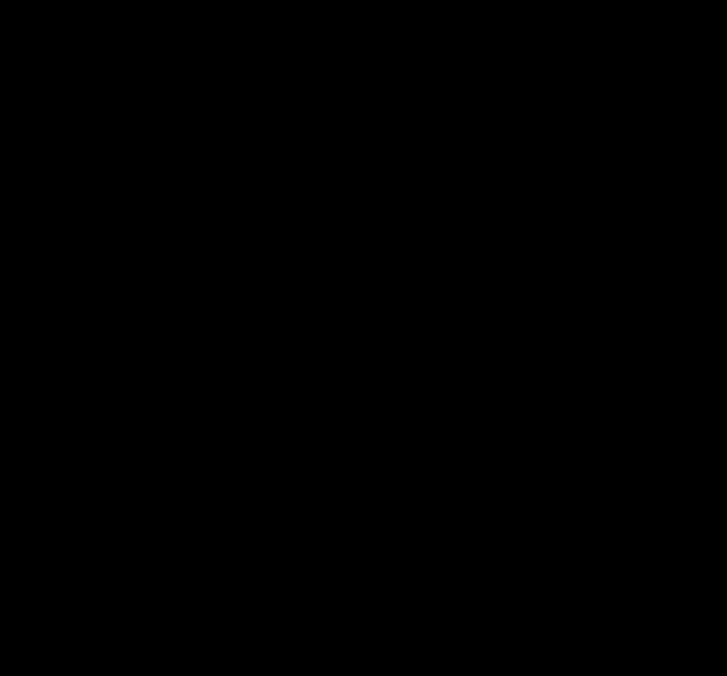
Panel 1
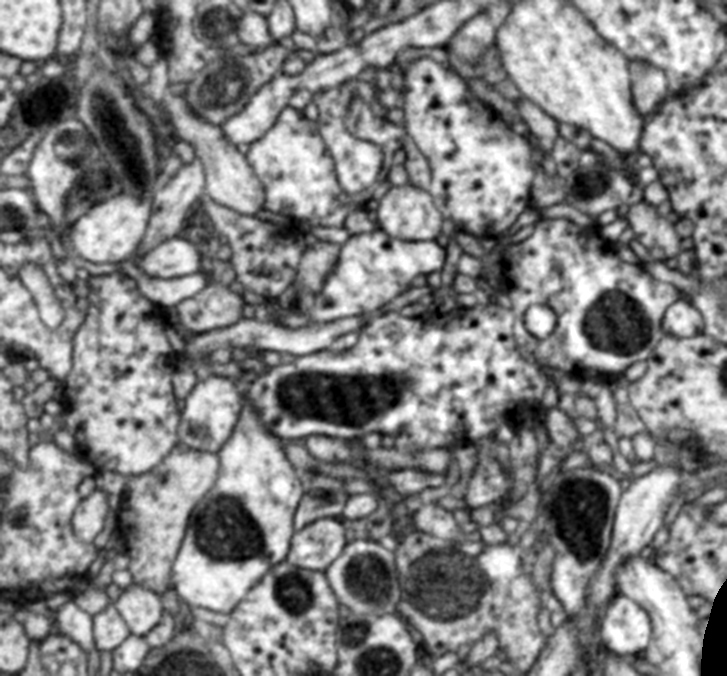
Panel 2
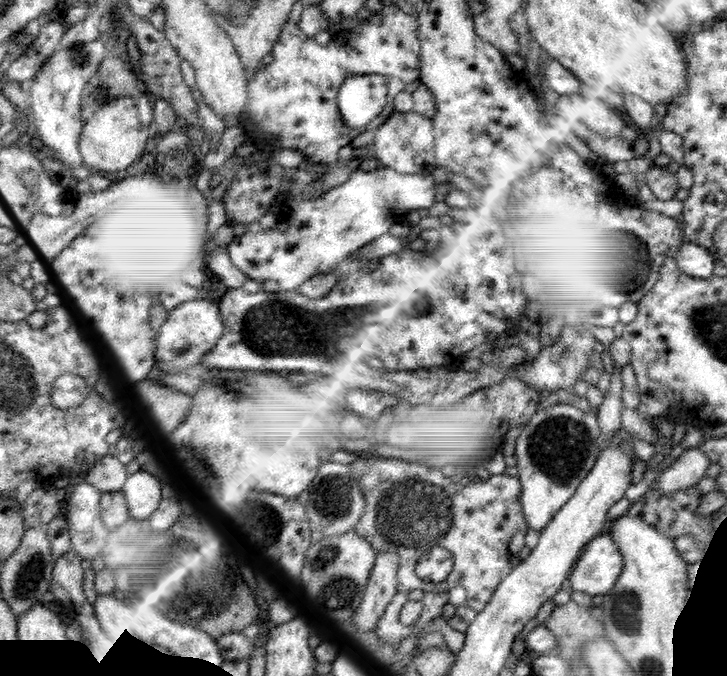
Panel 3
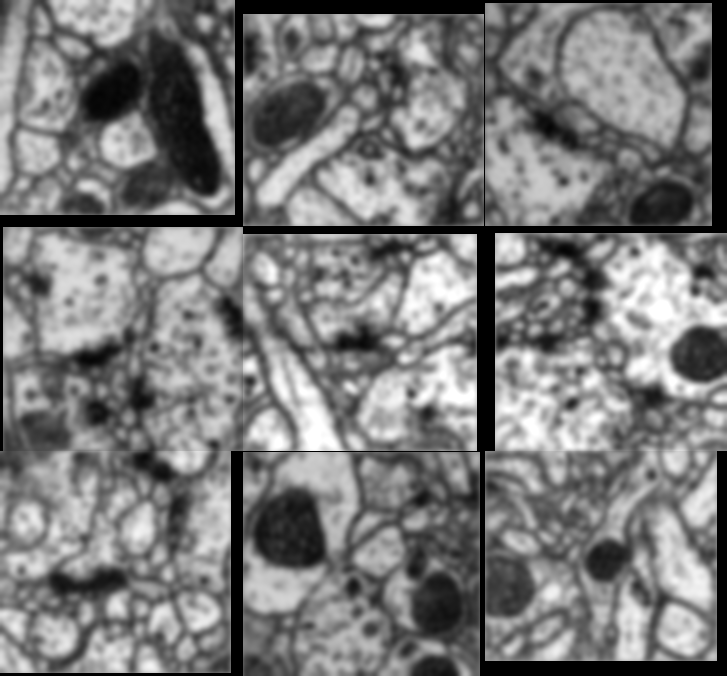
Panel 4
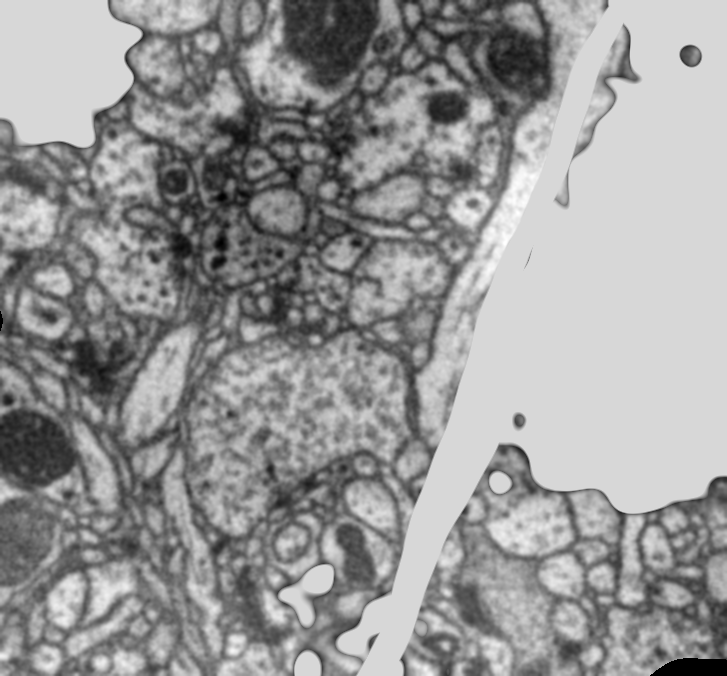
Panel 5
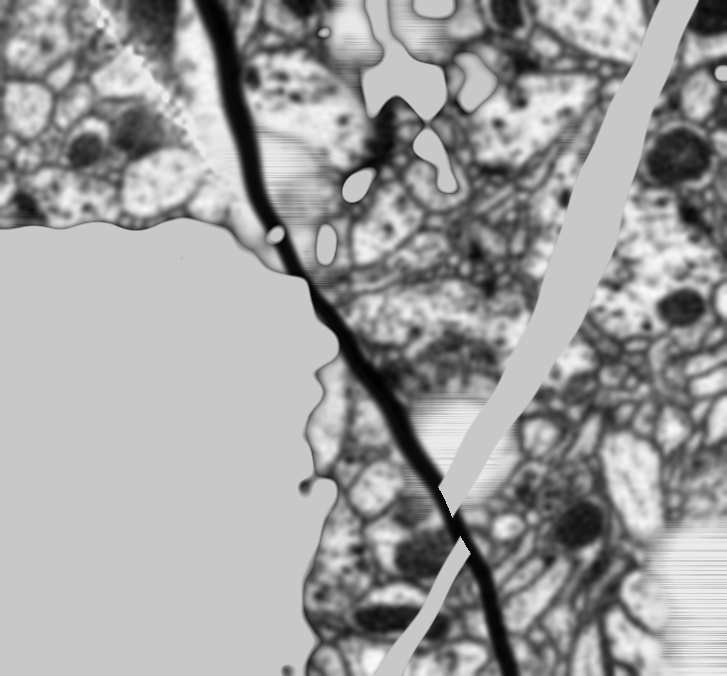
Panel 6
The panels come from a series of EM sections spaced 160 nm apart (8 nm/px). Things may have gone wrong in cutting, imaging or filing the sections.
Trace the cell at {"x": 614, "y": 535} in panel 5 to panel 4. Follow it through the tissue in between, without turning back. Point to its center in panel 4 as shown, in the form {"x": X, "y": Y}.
{"x": 205, "y": 525}

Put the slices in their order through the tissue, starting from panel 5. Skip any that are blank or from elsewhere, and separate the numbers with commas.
5, 6, 4, 2, 3

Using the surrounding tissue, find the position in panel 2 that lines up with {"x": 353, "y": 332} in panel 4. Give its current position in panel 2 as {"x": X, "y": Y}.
{"x": 286, "y": 315}

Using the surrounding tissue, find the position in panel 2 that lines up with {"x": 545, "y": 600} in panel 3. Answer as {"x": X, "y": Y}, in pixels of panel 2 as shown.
{"x": 583, "y": 654}

